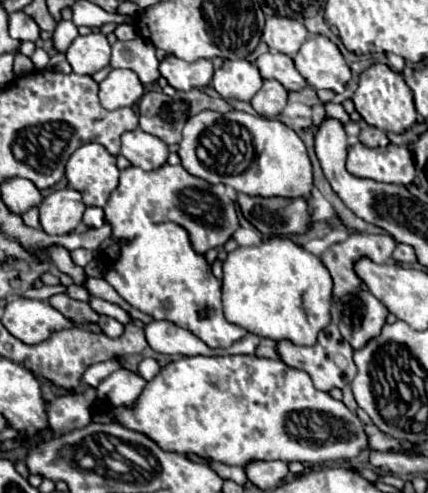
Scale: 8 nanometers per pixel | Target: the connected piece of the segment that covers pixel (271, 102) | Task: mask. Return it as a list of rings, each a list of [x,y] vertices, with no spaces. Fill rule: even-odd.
[[[263,80],[261,90],[251,100],[255,112],[267,118],[281,114],[285,104],[287,104],[287,90],[277,80]]]

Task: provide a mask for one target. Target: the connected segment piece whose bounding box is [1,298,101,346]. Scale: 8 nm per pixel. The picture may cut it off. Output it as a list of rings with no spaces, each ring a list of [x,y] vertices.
[[[15,298],[5,306],[3,326],[21,342],[29,346],[47,340],[55,330],[65,328],[85,328],[95,334],[101,334],[97,322],[71,322],[71,318],[63,318],[55,308],[51,308],[43,300],[29,300],[29,298]]]

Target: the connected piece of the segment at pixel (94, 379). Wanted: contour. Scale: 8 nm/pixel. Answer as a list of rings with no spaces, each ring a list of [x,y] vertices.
[[[107,360],[107,362],[99,362],[95,366],[89,366],[85,372],[83,372],[83,378],[81,382],[87,384],[87,386],[97,386],[103,378],[107,378],[111,372],[115,372],[117,368],[121,366],[119,360]]]

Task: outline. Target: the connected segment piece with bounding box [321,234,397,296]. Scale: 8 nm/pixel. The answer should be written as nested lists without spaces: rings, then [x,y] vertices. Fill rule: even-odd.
[[[351,234],[345,242],[329,246],[321,254],[321,262],[333,278],[333,294],[345,296],[361,286],[359,276],[353,272],[353,262],[369,256],[373,262],[391,262],[397,242],[389,234]]]

